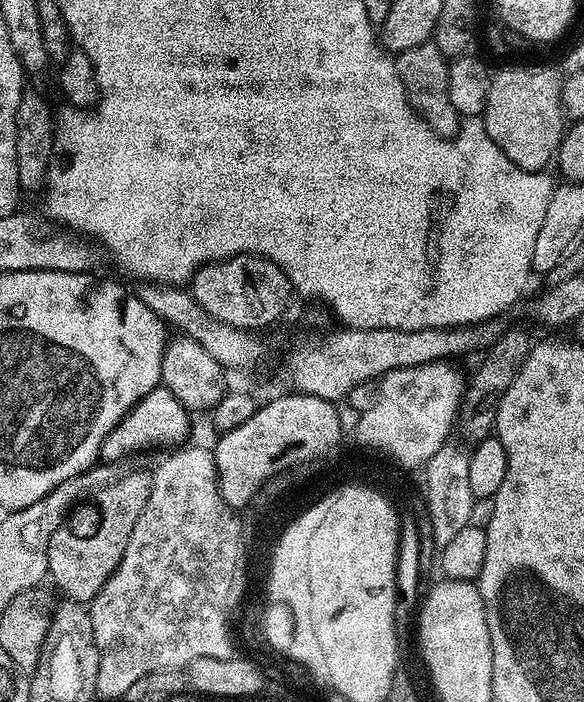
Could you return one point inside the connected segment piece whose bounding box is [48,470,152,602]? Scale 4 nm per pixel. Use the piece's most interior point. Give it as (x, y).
(84, 551)

